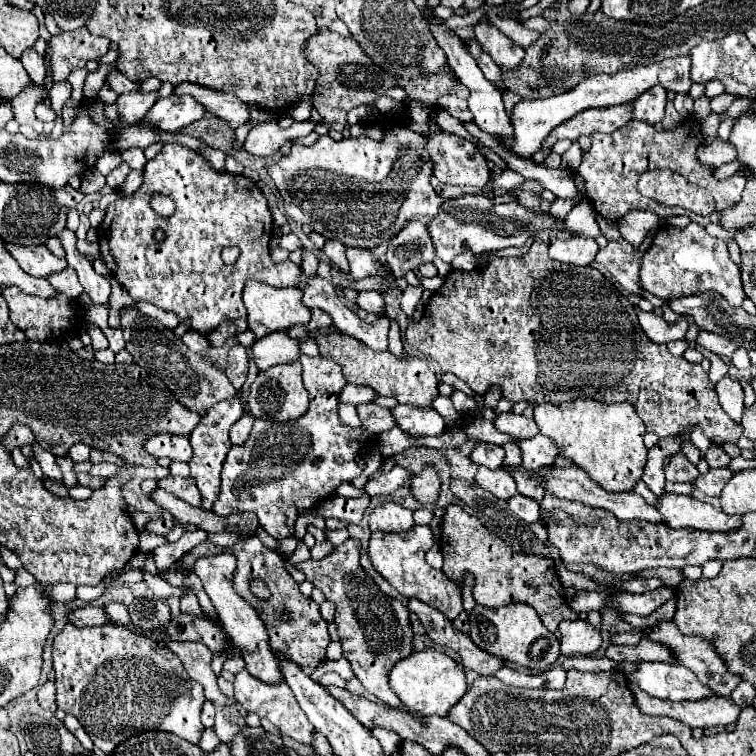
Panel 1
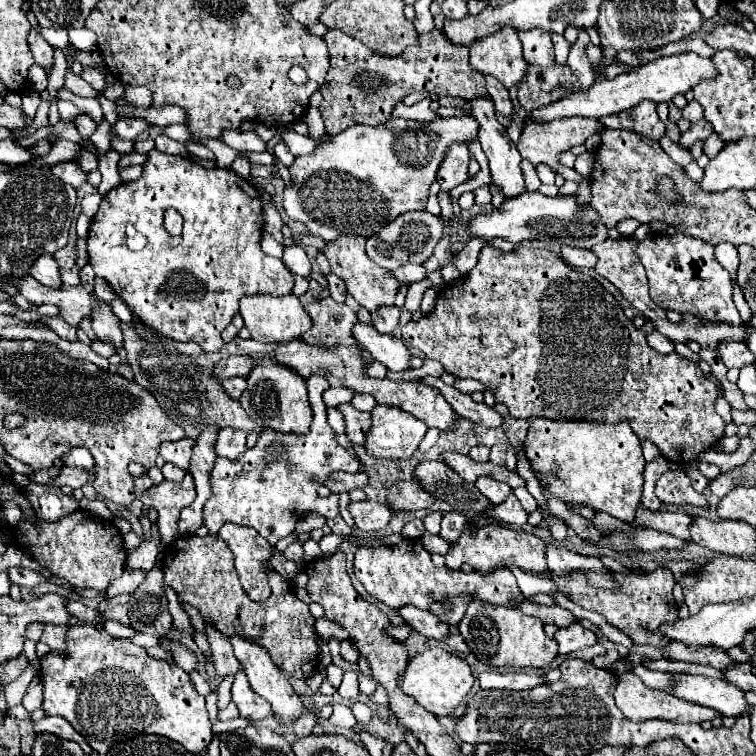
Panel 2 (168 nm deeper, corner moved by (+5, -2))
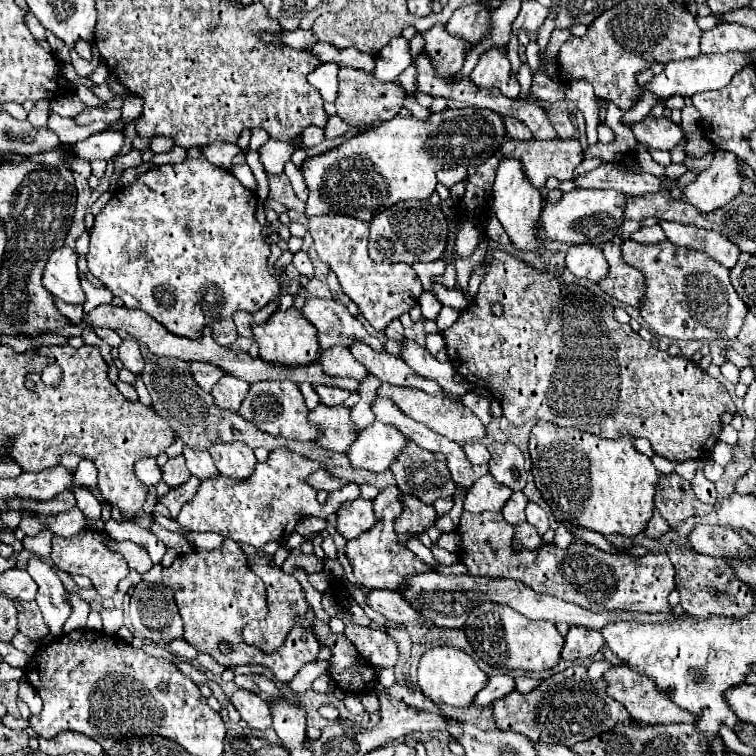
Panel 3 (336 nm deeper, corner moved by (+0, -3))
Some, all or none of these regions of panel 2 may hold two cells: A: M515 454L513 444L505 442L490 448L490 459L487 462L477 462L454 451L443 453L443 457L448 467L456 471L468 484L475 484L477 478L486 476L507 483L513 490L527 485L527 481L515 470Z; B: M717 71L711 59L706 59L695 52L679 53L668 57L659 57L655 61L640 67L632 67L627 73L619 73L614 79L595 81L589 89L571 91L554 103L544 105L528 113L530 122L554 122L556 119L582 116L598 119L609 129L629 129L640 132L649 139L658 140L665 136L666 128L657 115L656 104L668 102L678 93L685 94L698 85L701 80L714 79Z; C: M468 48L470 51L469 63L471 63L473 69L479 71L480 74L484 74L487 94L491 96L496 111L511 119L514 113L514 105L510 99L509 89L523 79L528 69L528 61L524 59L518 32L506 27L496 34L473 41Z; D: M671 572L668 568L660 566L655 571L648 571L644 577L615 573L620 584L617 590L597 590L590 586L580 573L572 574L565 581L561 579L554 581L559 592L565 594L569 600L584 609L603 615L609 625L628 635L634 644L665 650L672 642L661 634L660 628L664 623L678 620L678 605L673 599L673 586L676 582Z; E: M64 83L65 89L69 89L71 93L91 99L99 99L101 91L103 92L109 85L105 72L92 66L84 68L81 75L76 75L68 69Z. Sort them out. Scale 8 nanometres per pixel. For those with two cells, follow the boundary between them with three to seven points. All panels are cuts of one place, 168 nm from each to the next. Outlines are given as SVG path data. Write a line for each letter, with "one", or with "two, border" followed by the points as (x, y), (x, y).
A: two, border (489, 461), (502, 465), (514, 470)
B: two, border (655, 104), (651, 100), (645, 99), (619, 113), (613, 113), (598, 119)
C: two, border (484, 74), (492, 74), (508, 90)
D: one
E: two, border (79, 76), (90, 84), (100, 92)

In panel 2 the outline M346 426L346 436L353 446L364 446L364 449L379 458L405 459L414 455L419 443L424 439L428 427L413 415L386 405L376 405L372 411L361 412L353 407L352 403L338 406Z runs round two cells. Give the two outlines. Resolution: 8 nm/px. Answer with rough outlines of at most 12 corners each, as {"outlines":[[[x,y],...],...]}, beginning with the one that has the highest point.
{"outlines":[[[352,403],[338,408],[346,436],[353,446],[364,446],[372,424],[371,412]],[[386,405],[371,411],[364,449],[379,458],[414,455],[428,427]]]}

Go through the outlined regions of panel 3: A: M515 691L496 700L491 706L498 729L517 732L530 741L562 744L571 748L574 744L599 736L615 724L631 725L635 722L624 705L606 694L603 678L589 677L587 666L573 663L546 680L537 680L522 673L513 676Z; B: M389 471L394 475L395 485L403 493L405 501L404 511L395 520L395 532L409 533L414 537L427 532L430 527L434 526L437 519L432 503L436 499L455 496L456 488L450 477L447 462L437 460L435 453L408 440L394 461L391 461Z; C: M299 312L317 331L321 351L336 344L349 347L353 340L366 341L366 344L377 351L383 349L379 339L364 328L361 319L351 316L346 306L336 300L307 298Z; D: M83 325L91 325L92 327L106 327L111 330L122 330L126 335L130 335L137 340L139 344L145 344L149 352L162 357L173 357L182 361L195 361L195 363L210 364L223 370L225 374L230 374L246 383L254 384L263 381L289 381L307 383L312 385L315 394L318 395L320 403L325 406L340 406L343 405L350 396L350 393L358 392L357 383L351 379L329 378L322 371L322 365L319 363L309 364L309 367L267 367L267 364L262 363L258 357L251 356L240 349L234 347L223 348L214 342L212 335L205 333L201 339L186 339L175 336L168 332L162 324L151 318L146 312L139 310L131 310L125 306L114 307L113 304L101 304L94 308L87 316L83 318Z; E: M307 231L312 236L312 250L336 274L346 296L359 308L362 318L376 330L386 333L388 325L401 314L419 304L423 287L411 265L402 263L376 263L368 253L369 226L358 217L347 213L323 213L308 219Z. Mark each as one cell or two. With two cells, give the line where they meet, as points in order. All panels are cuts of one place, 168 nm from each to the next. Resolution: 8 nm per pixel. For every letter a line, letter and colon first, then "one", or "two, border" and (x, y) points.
A: two, border (541, 681), (530, 691), (515, 691)
B: two, border (404, 496), (406, 494), (412, 495), (431, 505)
C: one
D: two, border (311, 384), (335, 385), (345, 388), (350, 392)
E: one

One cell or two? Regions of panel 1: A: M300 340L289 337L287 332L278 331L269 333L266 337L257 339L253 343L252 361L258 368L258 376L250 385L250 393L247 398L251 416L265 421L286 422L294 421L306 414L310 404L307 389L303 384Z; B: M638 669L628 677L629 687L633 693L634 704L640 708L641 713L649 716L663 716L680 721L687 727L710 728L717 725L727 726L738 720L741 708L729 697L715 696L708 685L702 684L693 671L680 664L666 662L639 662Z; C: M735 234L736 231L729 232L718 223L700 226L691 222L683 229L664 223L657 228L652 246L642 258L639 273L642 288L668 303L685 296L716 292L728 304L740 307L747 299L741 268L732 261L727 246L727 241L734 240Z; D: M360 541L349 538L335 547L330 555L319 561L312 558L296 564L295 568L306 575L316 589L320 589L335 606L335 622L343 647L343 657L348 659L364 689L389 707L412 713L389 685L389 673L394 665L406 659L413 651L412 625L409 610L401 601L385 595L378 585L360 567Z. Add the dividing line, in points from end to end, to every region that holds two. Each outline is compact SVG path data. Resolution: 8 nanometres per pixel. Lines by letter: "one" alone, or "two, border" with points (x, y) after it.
A: two, border (298, 360), (273, 364), (260, 371)
B: two, border (629, 684), (637, 684), (655, 698), (672, 701), (696, 700), (714, 696)
C: two, border (704, 226), (709, 234), (726, 242)
D: one

